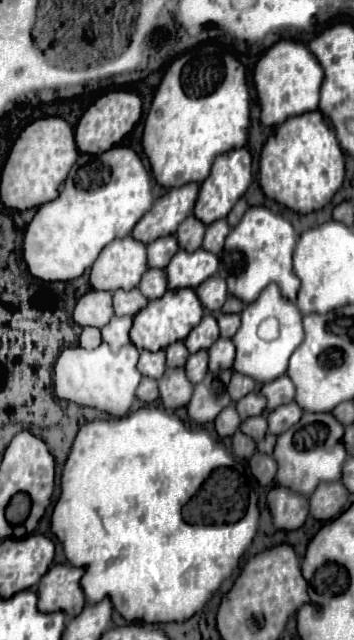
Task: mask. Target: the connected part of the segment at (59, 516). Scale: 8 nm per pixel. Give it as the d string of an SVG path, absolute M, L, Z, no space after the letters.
M141 407L135 413L129 413L119 419L101 419L101 421L91 421L83 425L75 437L75 443L71 447L71 453L67 457L63 477L61 477L61 497L53 509L51 515L51 531L61 539L65 557L69 559L71 565L79 565L85 569L85 575L81 579L81 587L85 593L85 599L89 603L103 601L105 597L111 599L113 607L117 613L121 613L127 621L145 621L145 623L169 623L169 621L187 621L193 617L197 611L203 609L203 605L213 597L213 593L219 589L223 579L227 579L233 569L237 567L241 555L247 551L251 545L255 533L257 533L257 523L259 523L259 513L249 513L249 521L221 521L221 525L209 525L209 521L185 521L183 519L183 507L187 501L197 493L197 489L203 485L207 477L213 477L213 469L233 469L233 457L225 451L223 443L219 439L213 439L203 427L187 427L177 415L167 413L165 409L159 407Z

